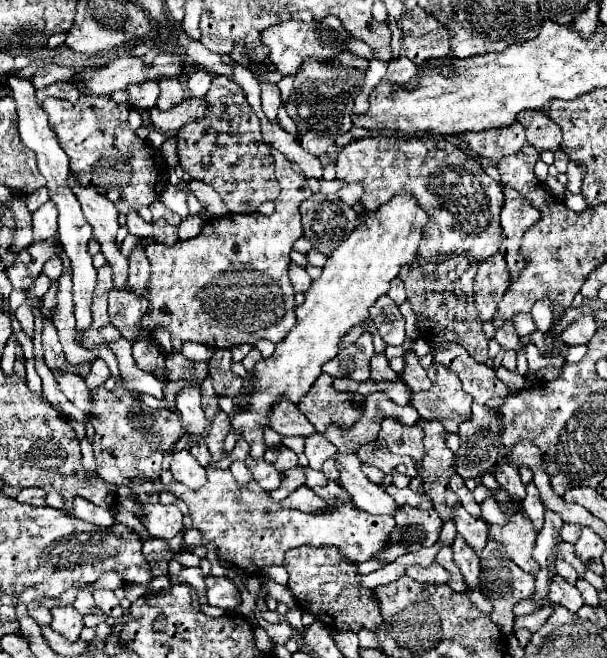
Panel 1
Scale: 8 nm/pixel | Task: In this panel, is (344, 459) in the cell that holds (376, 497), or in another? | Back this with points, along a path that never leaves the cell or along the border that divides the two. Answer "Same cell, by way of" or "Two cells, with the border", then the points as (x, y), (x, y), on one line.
Same cell, by way of (359, 480)

